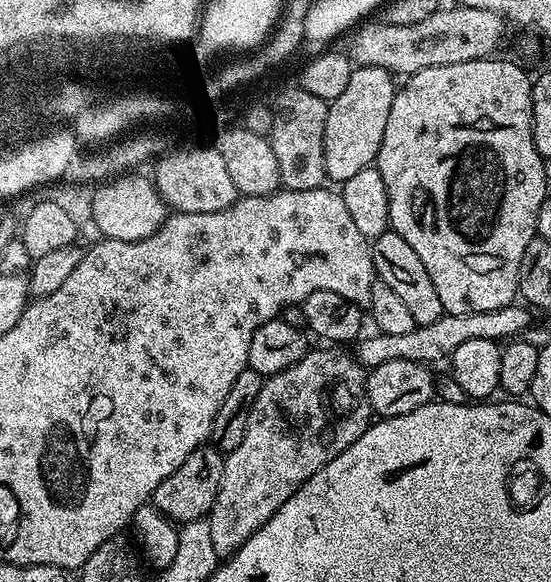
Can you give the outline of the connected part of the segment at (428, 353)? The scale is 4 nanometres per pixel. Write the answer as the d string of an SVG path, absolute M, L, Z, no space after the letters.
M513 303L494 311L445 315L434 323L417 325L416 328L406 331L406 335L386 335L376 331L373 332L373 337L364 335L355 342L354 356L365 370L378 367L382 363L390 363L390 359L406 359L421 363L433 363L432 361L440 361L443 357L445 360L451 358L455 349L462 347L462 343L466 343L466 339L490 339L500 343L505 339L519 338L523 334L520 332L528 325L527 311L529 312L523 304Z

